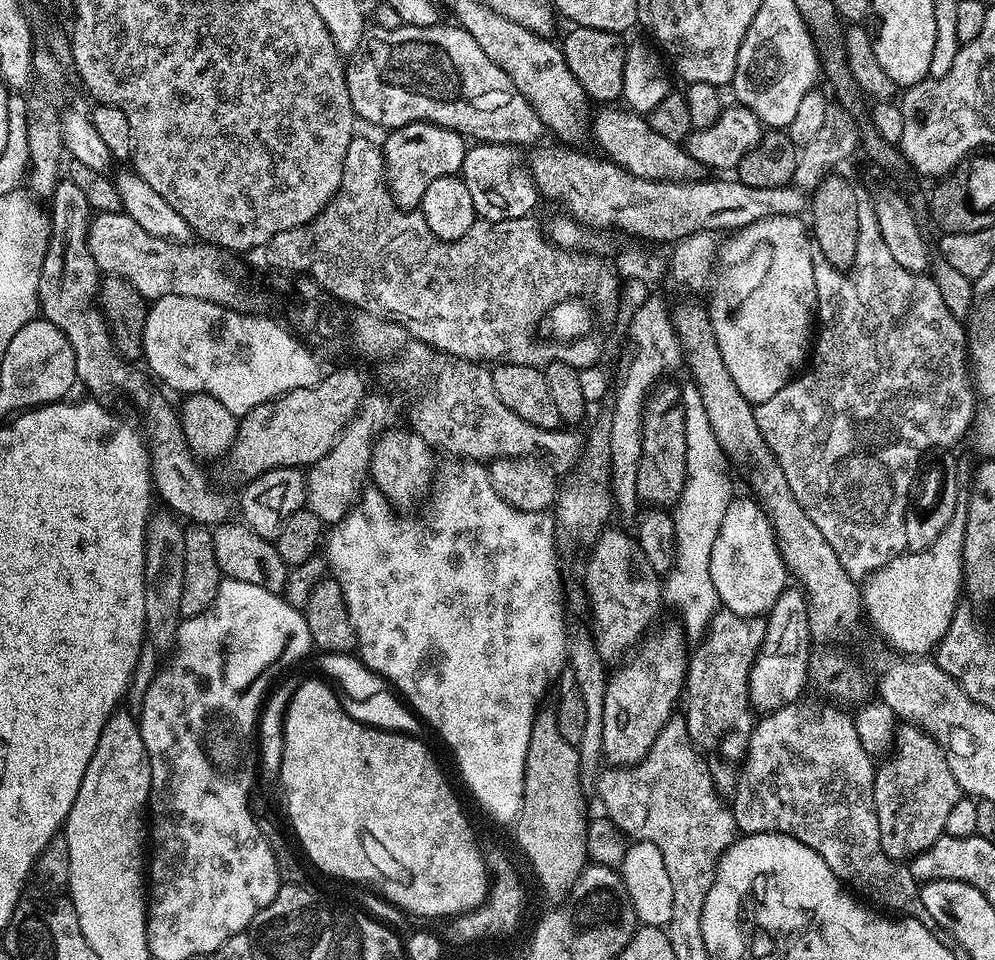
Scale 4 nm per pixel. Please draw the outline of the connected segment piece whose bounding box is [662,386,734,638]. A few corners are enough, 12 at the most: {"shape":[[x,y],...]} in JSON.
{"shape":[[683,389],[688,477],[662,600],[689,637],[721,607],[710,550],[734,498],[702,394]]}

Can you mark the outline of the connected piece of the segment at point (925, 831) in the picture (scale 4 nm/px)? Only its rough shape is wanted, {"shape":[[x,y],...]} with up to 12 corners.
{"shape":[[905,723],[879,761],[882,850],[904,862],[945,835],[962,793],[939,742]]}

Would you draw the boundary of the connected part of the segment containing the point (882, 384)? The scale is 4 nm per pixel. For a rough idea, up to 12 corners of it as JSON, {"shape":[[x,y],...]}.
{"shape":[[861,199],[758,430],[860,582],[978,412],[966,328]]}

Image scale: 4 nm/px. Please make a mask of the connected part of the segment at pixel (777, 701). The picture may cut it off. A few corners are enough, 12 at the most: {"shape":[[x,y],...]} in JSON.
{"shape":[[784,587],[750,670],[757,713],[808,684],[808,599]]}

